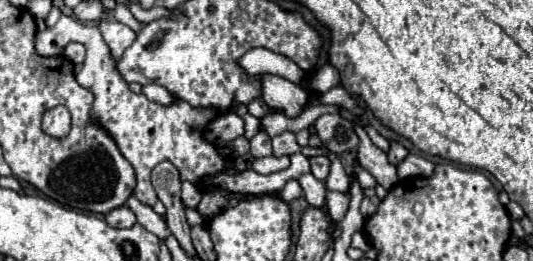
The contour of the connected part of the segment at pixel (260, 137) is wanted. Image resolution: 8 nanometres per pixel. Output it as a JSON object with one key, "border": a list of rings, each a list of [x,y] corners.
{"border":[[[259,131],[259,133],[251,139],[251,155],[253,155],[254,159],[272,155],[271,138],[265,131]]]}

